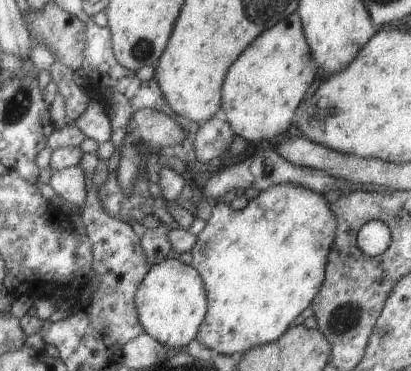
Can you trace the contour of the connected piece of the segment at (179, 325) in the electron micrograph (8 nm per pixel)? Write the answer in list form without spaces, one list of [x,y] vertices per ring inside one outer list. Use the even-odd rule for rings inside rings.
[[[176,255],[150,268],[136,292],[135,302],[145,333],[171,351],[176,347],[186,347],[197,337],[208,311],[207,291],[202,276],[194,266],[184,264]]]

